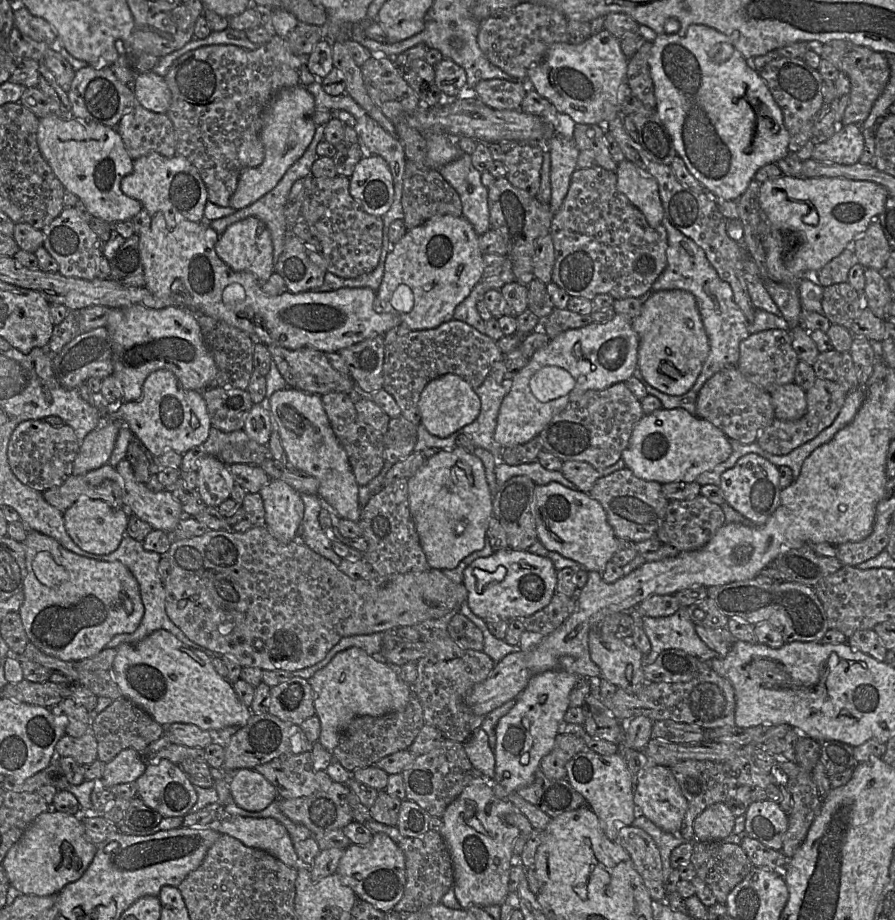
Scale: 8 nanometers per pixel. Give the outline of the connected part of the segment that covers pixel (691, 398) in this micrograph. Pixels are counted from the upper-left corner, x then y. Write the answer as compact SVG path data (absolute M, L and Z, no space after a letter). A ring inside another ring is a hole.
M664 216L661 225L665 228L668 239L667 266L659 278L653 283L650 288L650 293L652 295L661 290L684 290L692 293L696 298L702 322L709 339L710 352L695 384L683 395L668 395L657 390L646 381L638 367L633 375L643 383L648 394L657 397L661 401L663 408L683 408L691 414L696 415L696 401L700 389L718 371L727 366L738 364L740 343L750 333L747 329L747 321L743 315L743 311L734 300L731 286L720 279L716 270L707 259L704 250L693 240L673 227Z

